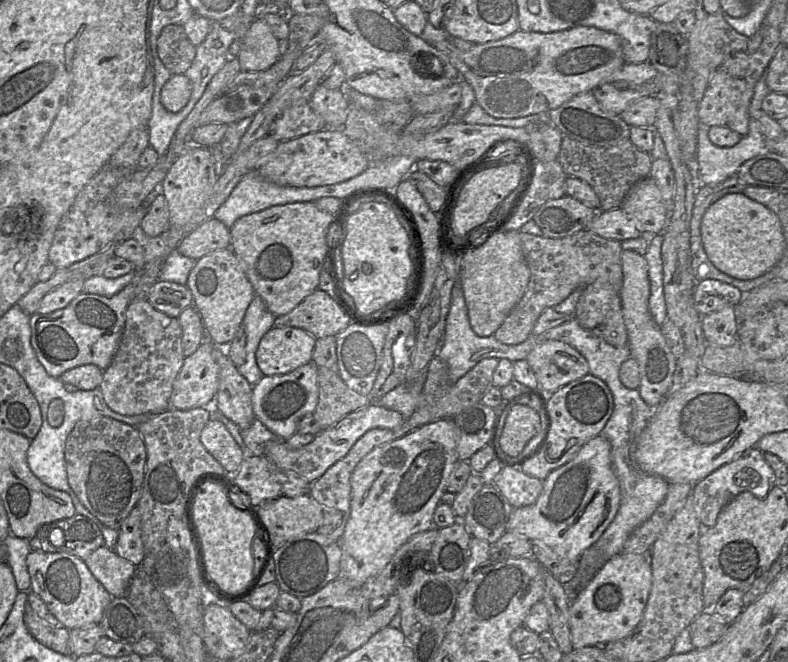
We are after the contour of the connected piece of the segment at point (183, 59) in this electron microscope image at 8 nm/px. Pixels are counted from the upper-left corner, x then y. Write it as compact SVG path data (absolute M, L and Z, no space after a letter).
M176 24L163 27L157 38L156 51L172 75L184 74L196 55L195 46L188 39L183 25Z

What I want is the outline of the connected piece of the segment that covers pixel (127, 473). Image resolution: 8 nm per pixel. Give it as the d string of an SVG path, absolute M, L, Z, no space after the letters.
M101 416L78 422L65 445L68 483L80 502L103 525L119 529L137 505L145 476L146 445L137 427Z

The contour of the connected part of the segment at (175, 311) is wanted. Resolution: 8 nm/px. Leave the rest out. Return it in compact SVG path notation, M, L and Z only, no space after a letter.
M158 280L151 288L148 300L158 311L178 317L185 308L193 305L193 294L186 284Z

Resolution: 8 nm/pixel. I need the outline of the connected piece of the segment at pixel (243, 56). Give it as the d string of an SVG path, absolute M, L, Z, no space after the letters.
M256 17L241 39L236 55L241 71L264 71L274 65L280 58L278 40L263 17Z

